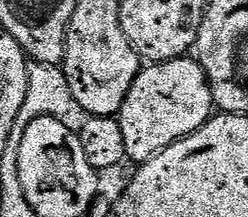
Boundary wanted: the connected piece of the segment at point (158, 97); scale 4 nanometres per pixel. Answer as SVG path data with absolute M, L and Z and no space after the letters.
M195 57L145 65L134 80L119 112L124 157L143 164L158 156L170 144L198 132L213 117L212 89L204 69Z

